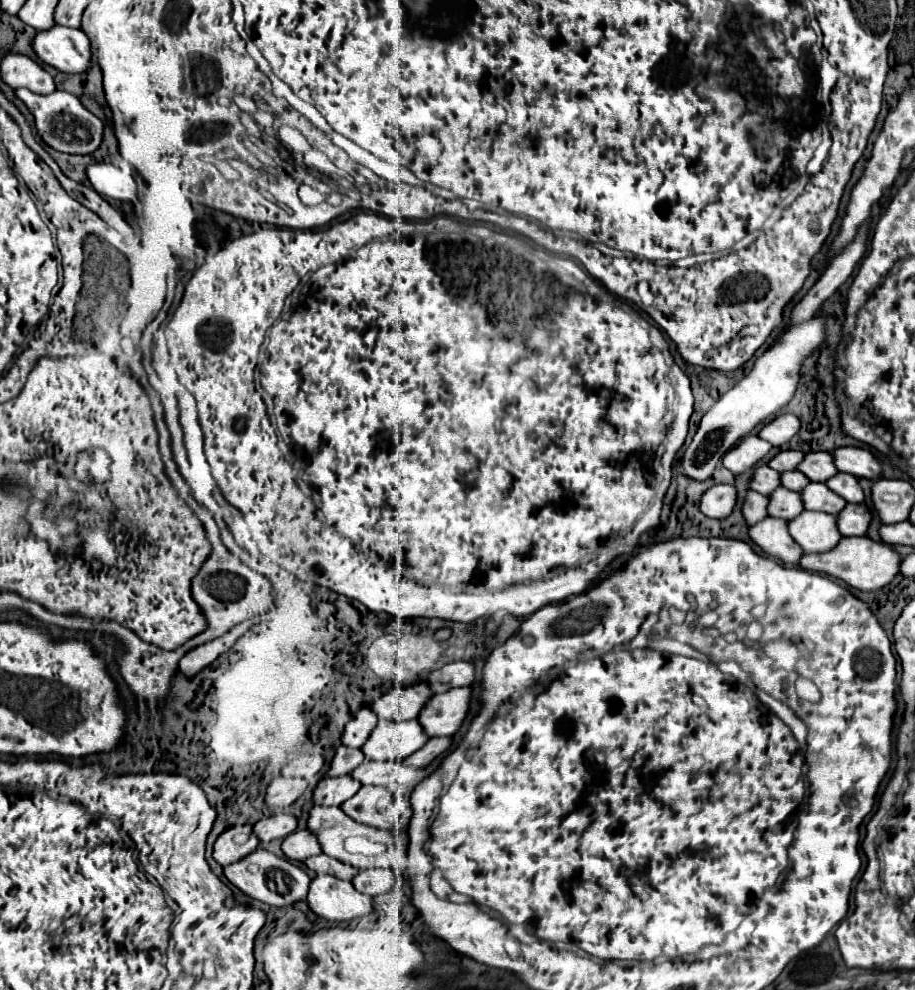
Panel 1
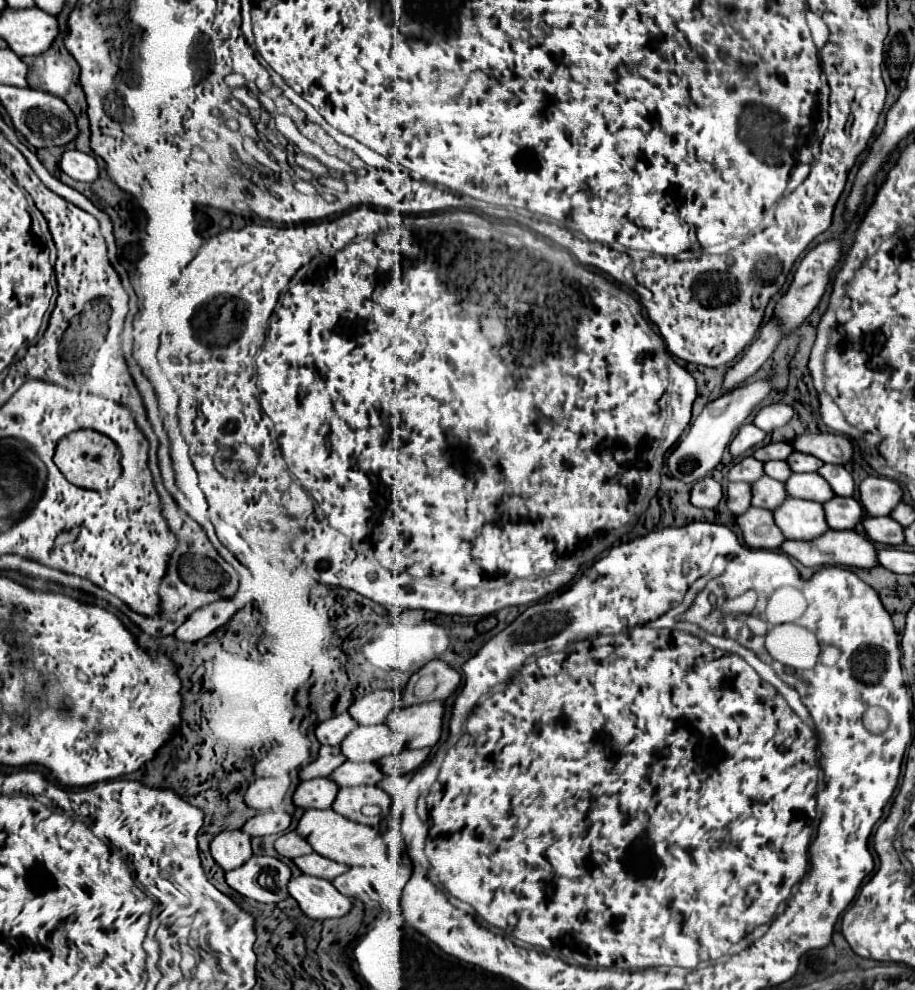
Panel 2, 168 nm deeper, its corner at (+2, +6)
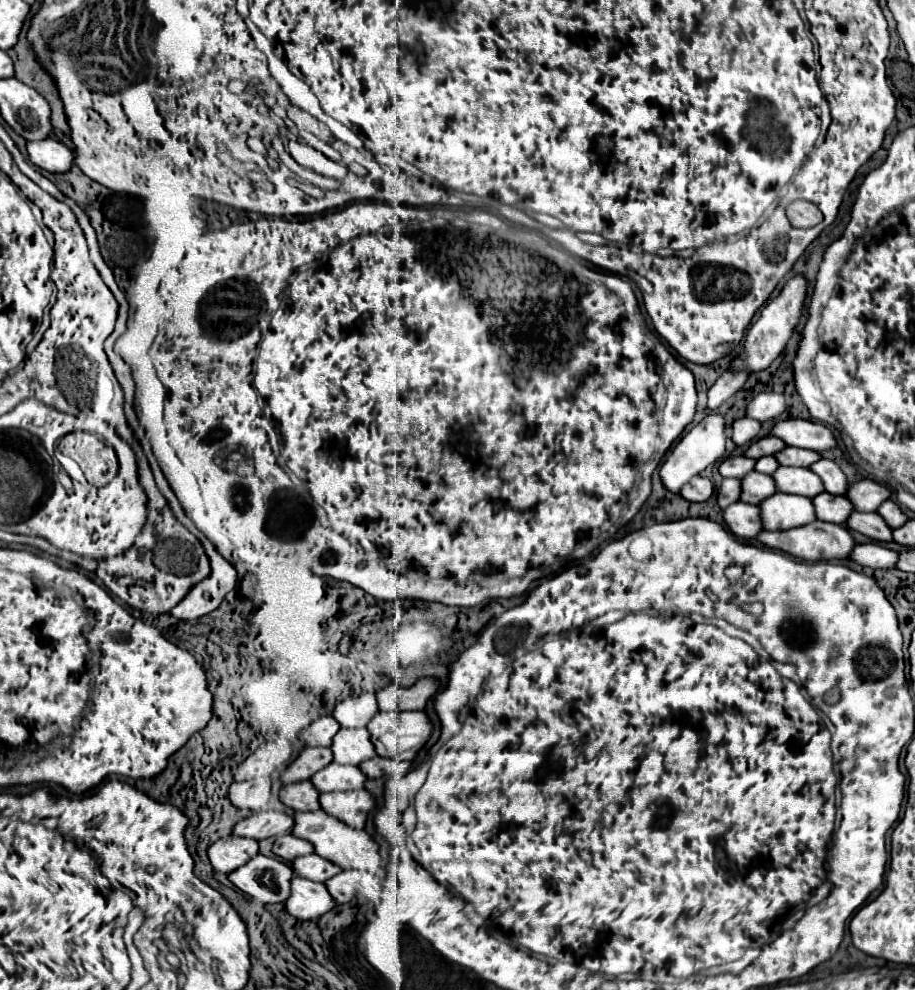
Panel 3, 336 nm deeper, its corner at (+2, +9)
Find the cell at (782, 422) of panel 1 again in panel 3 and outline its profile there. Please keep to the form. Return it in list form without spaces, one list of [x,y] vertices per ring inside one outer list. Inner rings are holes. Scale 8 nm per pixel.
[[[759,393],[747,405],[747,417],[757,419],[761,423],[777,419],[785,411],[785,399],[777,393]]]

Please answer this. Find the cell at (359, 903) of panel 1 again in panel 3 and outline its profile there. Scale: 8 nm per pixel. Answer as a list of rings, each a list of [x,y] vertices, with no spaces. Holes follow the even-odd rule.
[[[297,875],[291,879],[291,895],[285,901],[285,907],[293,917],[303,921],[317,921],[335,905],[337,901],[327,893],[327,887],[323,883],[315,883]]]

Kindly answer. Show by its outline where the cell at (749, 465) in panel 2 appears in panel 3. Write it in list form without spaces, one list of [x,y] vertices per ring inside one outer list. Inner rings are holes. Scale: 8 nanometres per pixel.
[[[739,455],[739,457],[729,457],[725,459],[721,465],[719,465],[719,473],[723,477],[737,477],[737,479],[743,479],[749,471],[753,471],[755,467],[755,459],[749,459],[745,455]]]

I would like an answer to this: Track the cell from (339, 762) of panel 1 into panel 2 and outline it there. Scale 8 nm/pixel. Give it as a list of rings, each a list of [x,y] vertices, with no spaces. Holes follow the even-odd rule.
[[[321,746],[317,758],[303,766],[299,772],[299,780],[313,780],[313,778],[321,778],[321,776],[329,776],[335,768],[339,768],[339,764],[345,762],[345,756],[341,754],[339,748],[333,746]]]

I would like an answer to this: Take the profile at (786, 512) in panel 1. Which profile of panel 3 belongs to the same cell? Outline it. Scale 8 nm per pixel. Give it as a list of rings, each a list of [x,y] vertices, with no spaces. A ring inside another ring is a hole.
[[[751,471],[747,473],[743,479],[741,479],[741,487],[743,487],[743,493],[741,493],[741,501],[745,503],[761,503],[765,501],[767,497],[775,495],[777,493],[777,487],[775,487],[775,481],[771,475],[763,475],[759,471]]]

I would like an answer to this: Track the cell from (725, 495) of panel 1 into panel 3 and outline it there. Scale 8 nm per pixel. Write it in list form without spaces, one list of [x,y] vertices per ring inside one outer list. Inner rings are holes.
[[[695,477],[691,479],[691,483],[687,483],[683,489],[681,489],[681,495],[687,499],[687,501],[707,501],[711,495],[713,495],[713,481],[707,479],[707,477]]]

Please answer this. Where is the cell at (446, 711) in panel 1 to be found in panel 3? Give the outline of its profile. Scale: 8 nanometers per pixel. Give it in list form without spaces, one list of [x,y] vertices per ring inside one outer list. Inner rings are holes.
[[[401,711],[397,713],[397,727],[393,731],[393,715],[377,713],[369,723],[371,741],[379,757],[397,761],[415,759],[433,733],[433,723],[427,711]],[[379,715],[379,721],[377,721]]]

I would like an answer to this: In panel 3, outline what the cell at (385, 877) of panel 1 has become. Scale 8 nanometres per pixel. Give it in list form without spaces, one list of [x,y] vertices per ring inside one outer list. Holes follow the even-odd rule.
[[[349,869],[349,871],[341,871],[339,875],[331,877],[325,885],[337,903],[347,903],[355,897],[357,883],[359,883],[359,871]]]

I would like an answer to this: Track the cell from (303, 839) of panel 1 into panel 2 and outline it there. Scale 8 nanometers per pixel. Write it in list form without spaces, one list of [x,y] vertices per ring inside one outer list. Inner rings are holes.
[[[287,832],[283,836],[279,836],[275,840],[275,850],[285,856],[285,858],[297,858],[297,856],[305,856],[305,854],[311,854],[313,848],[297,834],[297,832]]]

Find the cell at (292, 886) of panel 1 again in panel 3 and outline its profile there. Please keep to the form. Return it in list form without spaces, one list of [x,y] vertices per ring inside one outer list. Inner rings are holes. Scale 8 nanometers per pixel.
[[[255,855],[251,861],[229,873],[229,881],[261,903],[283,903],[289,897],[291,867],[283,861]]]

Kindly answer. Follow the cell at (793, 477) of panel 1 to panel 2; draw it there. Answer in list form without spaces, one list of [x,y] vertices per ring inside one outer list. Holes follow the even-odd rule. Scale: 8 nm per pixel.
[[[769,460],[769,462],[765,462],[765,474],[779,482],[785,482],[791,476],[791,470],[789,470],[787,462],[783,462],[783,460]]]

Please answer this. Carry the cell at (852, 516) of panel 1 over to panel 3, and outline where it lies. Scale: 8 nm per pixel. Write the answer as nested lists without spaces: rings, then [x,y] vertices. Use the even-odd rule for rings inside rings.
[[[827,491],[817,495],[813,499],[813,505],[815,505],[817,519],[829,521],[829,523],[839,523],[839,525],[843,525],[849,519],[851,511],[855,511],[855,507],[851,505],[851,501],[847,497],[837,497]]]

